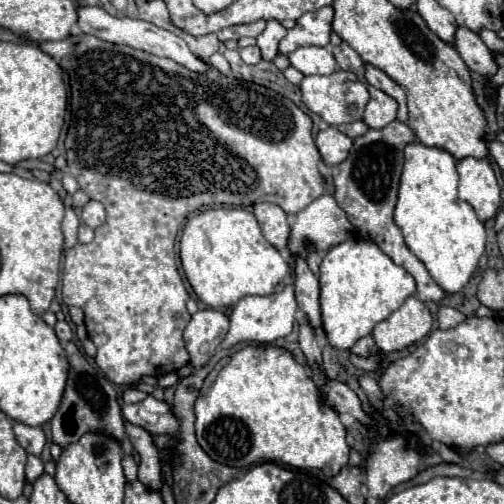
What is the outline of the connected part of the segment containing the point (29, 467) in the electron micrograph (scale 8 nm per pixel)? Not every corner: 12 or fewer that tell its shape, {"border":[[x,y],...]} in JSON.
{"border":[[28,454],[26,478],[34,482],[44,472],[42,460]]}

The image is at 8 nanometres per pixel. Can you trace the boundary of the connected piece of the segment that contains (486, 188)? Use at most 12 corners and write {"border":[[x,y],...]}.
{"border":[[462,158],[458,196],[484,222],[500,210],[488,158]]}

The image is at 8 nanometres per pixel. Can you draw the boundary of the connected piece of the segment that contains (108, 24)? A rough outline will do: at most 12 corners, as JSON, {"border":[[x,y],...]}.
{"border":[[78,8],[84,34],[170,58],[204,74],[184,40],[144,20]]}

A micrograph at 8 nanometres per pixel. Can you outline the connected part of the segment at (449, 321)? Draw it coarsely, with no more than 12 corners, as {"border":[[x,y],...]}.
{"border":[[448,306],[438,308],[438,324],[442,330],[462,324],[466,316]]}

